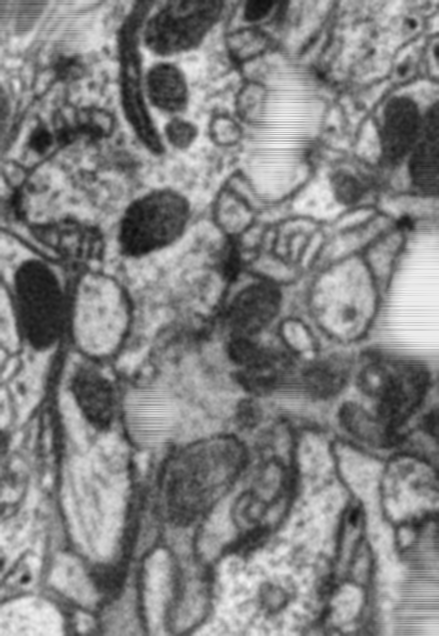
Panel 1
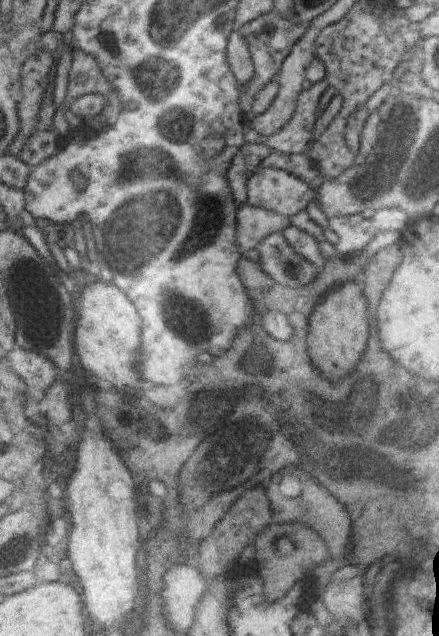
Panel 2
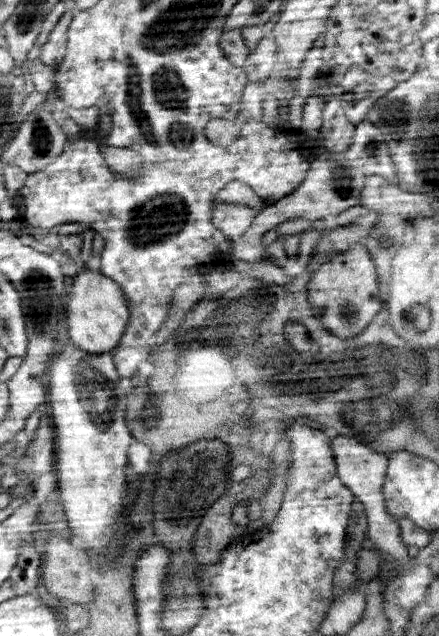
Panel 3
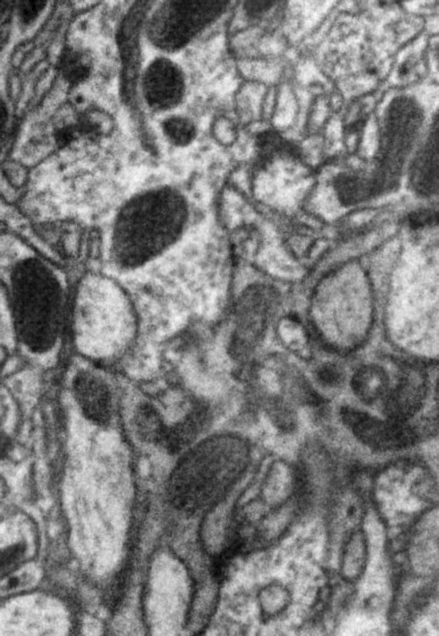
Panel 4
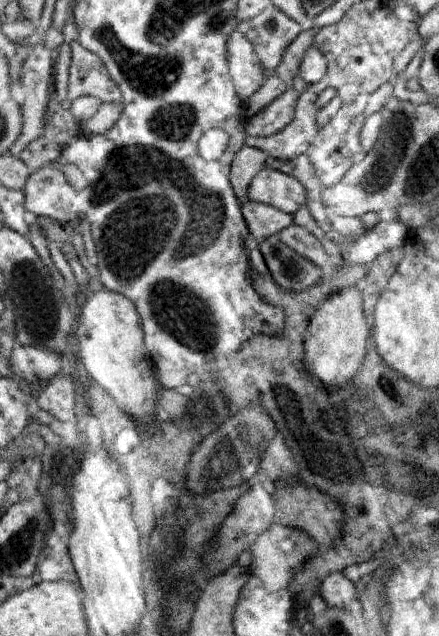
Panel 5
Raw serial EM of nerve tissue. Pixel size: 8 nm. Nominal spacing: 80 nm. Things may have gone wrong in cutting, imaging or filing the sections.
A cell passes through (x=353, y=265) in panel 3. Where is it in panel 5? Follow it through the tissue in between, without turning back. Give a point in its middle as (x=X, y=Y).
(x=335, y=344)

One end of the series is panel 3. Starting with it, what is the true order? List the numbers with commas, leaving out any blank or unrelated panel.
3, 1, 4, 2, 5

